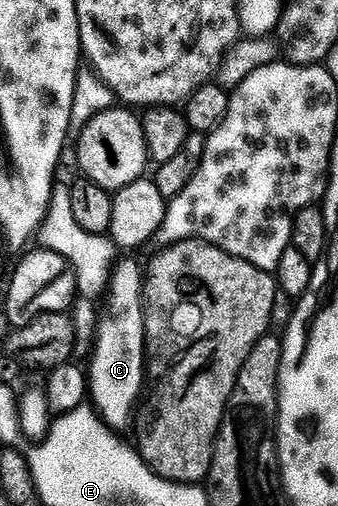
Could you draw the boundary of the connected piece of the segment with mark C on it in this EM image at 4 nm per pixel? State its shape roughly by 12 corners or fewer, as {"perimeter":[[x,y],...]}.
{"perimeter":[[117,267],[90,368],[110,428],[146,382],[141,273]]}

